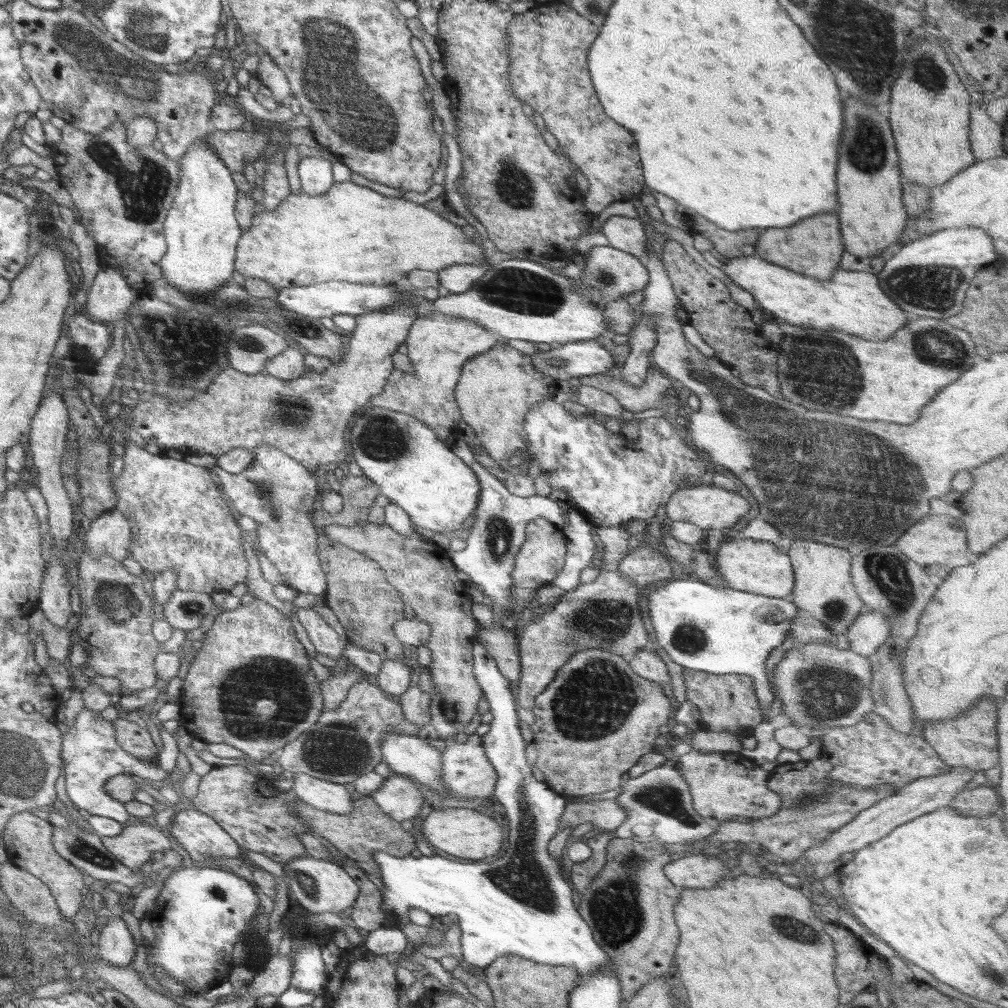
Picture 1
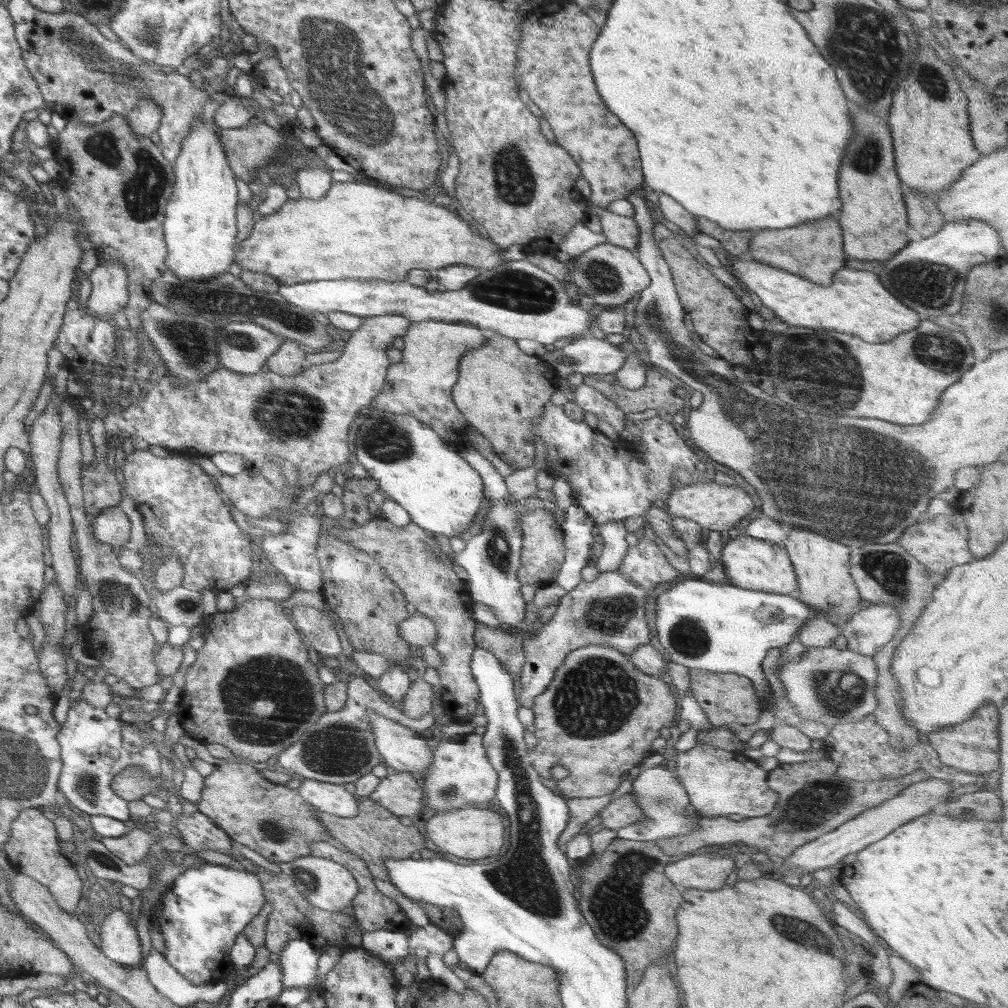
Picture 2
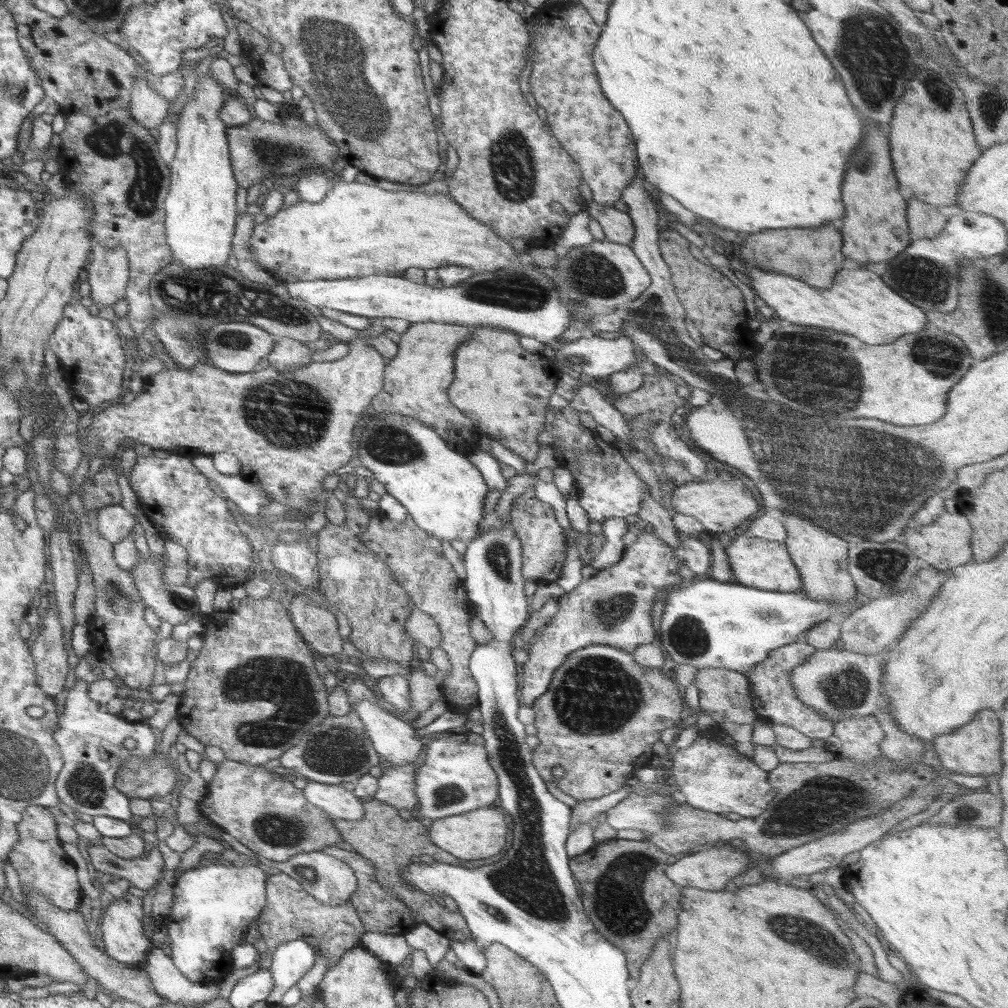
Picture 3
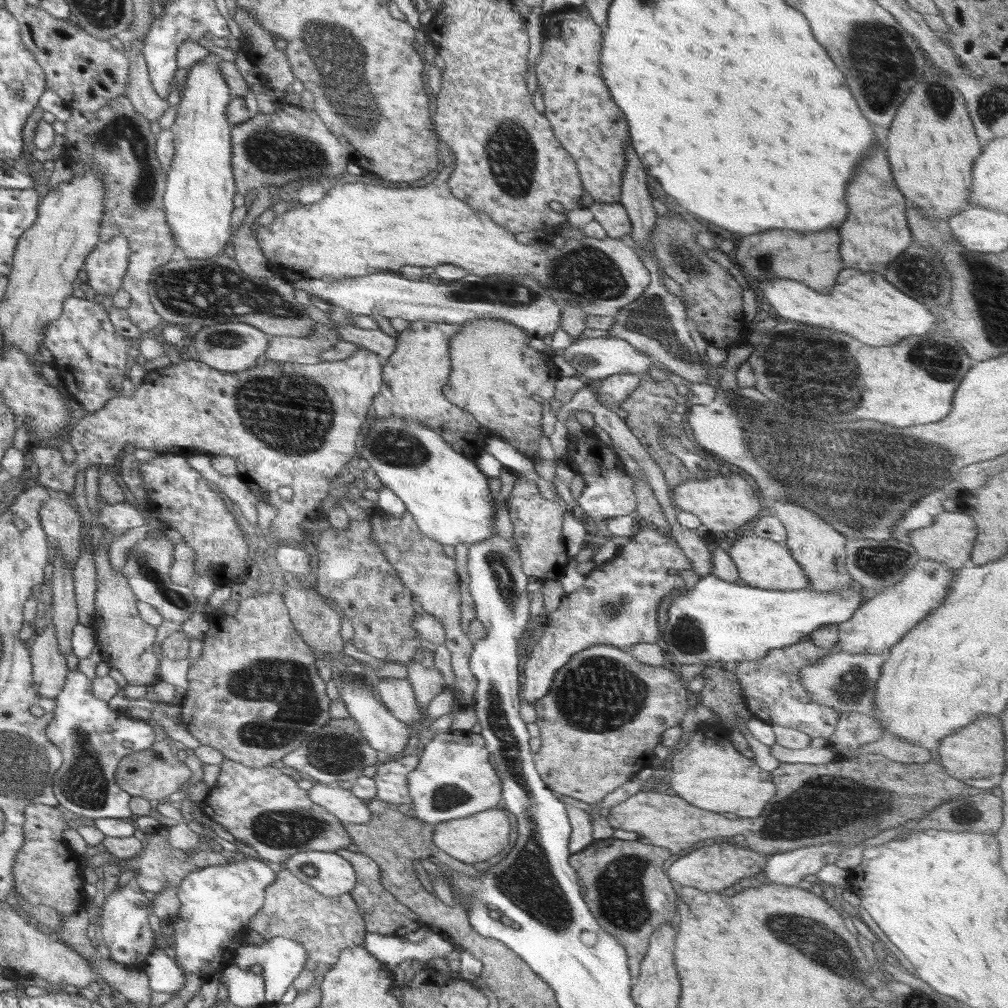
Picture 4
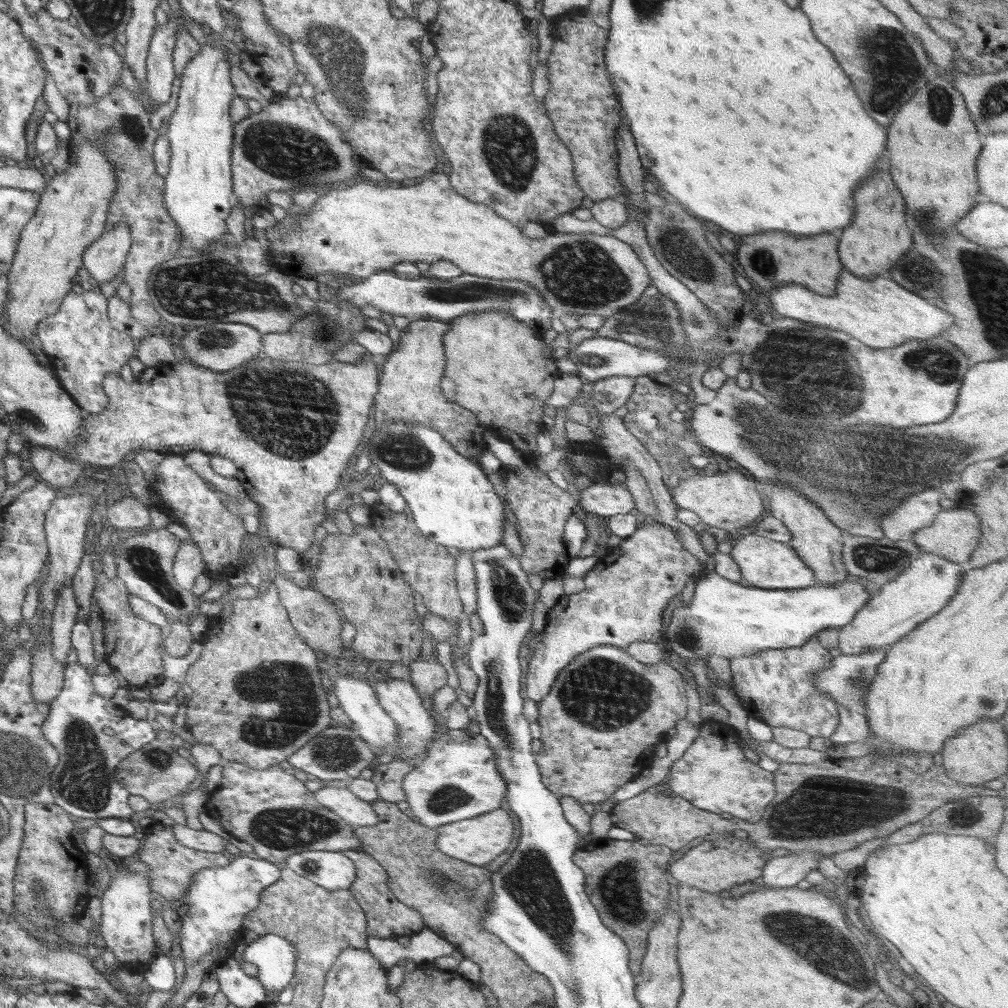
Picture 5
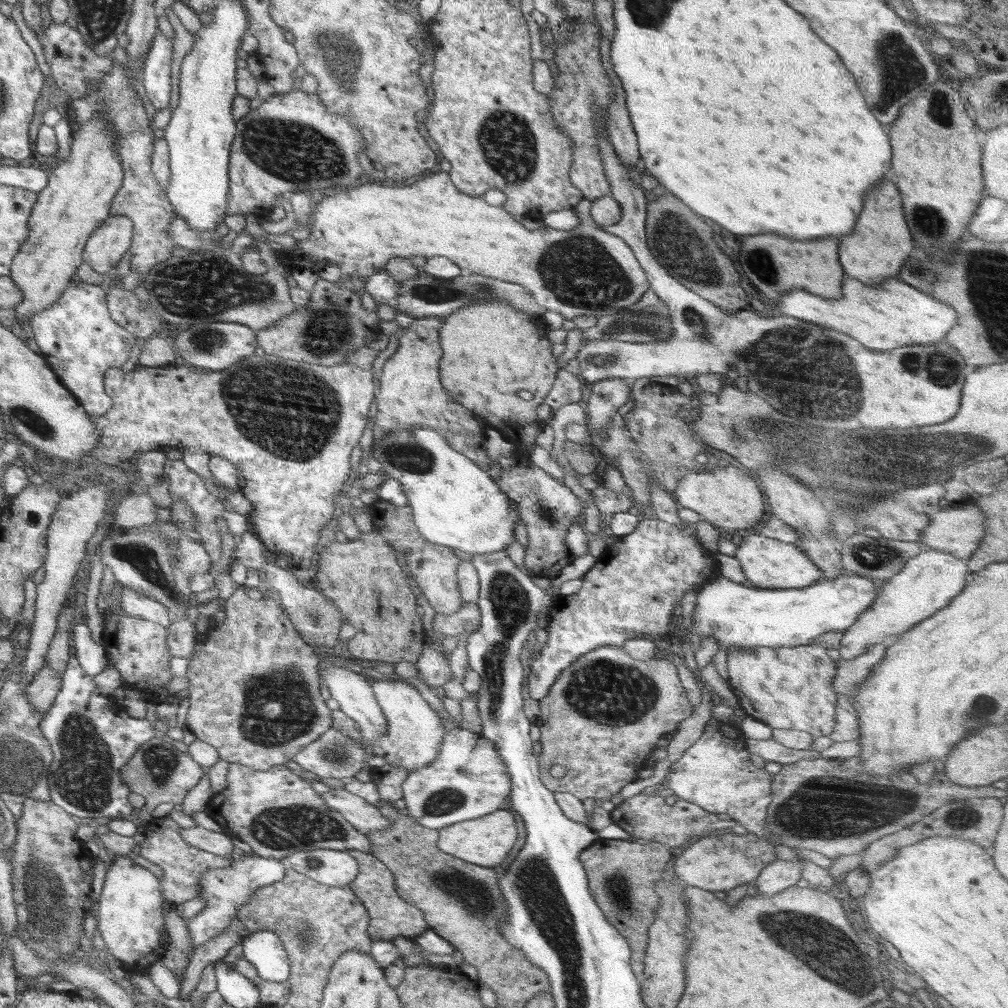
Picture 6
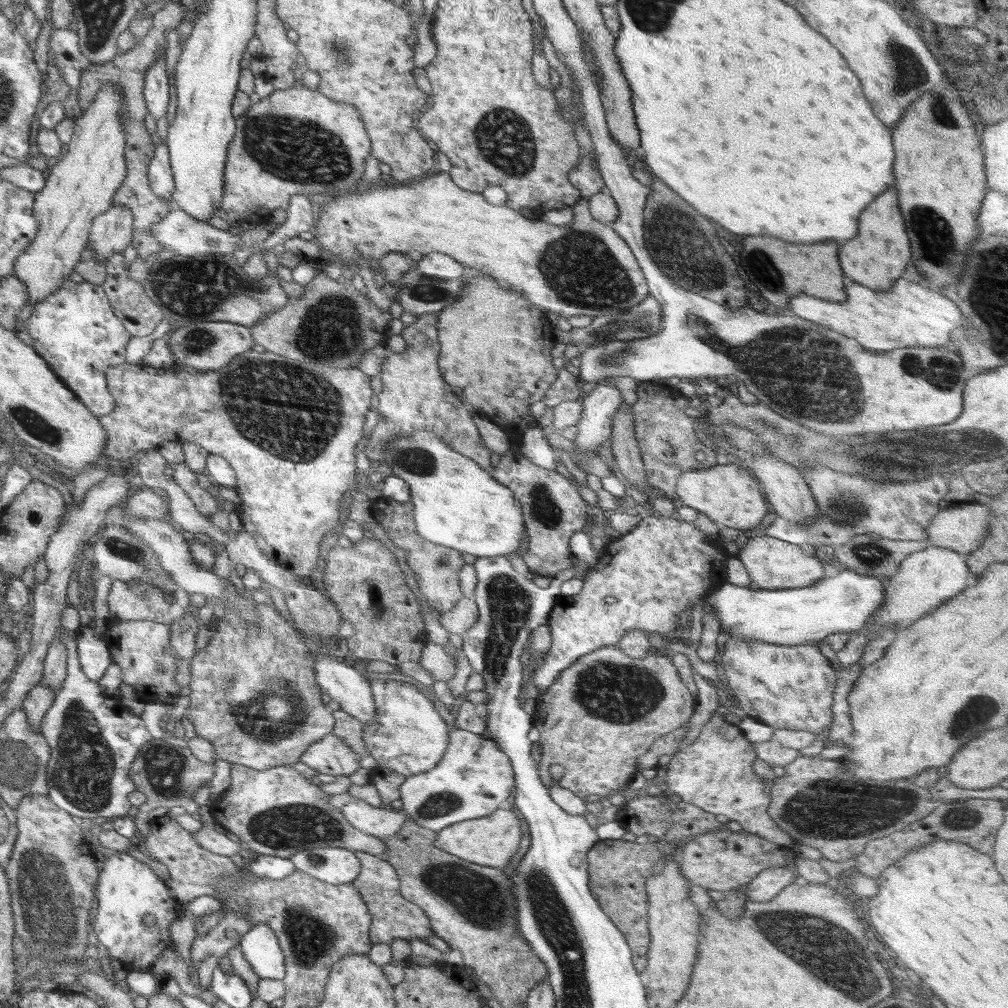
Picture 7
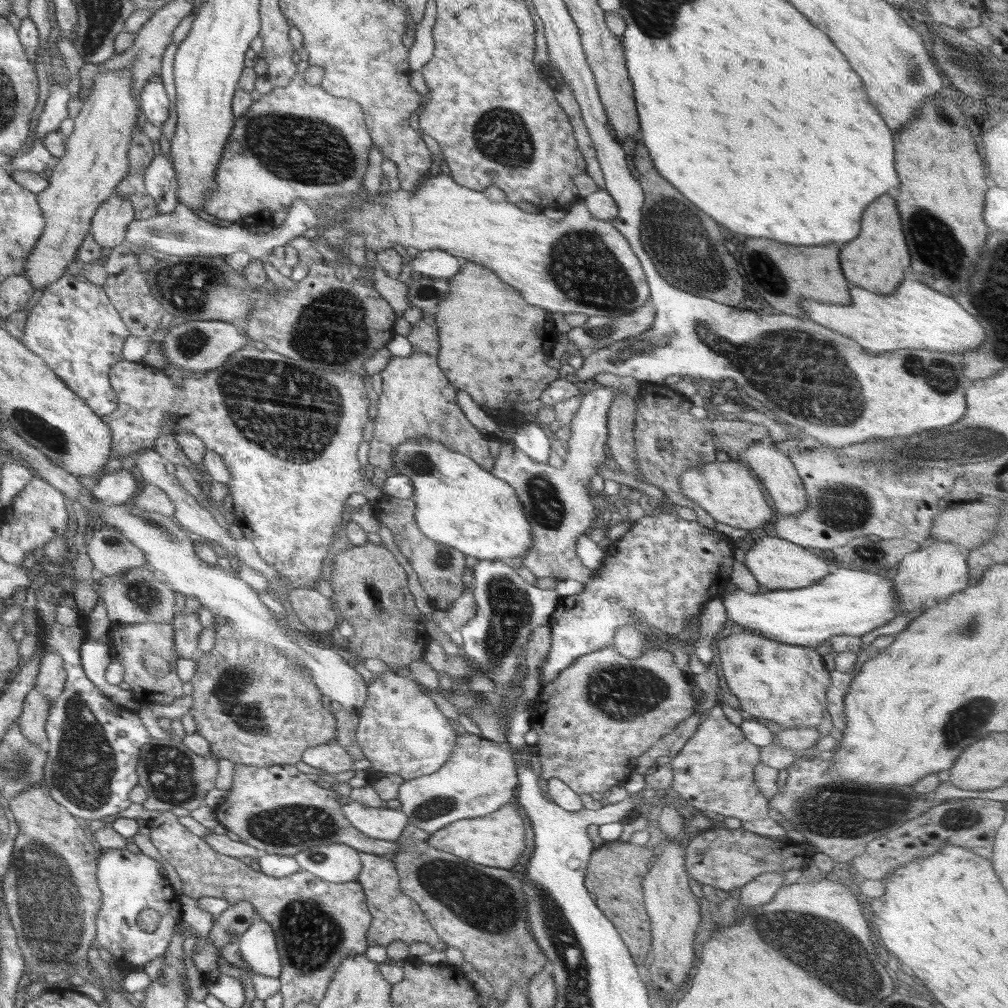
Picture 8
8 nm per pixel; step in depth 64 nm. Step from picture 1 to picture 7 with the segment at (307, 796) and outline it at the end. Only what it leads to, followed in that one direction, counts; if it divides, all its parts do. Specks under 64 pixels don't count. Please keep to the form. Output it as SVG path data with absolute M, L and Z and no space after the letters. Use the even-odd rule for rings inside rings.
M349 792L331 795L329 802L339 809L353 828L378 839L395 836L409 820L402 811L390 807L370 806L354 798Z

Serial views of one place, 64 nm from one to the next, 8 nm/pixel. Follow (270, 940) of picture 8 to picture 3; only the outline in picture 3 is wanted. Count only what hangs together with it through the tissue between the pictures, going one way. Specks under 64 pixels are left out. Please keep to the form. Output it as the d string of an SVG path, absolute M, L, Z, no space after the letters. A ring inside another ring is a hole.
M242 940L233 950L233 967L248 968L254 962L270 958L270 967L274 985L268 993L267 1002L278 1005L284 992L296 985L300 978L314 965L313 951L302 940L284 941L274 950L258 953L252 944Z

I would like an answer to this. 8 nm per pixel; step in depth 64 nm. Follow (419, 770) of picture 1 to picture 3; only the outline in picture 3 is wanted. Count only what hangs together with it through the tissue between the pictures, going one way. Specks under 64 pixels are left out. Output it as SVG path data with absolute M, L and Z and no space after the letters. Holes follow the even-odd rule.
M368 699L356 701L356 714L384 763L404 765L418 758L424 744L414 736L415 728L403 718Z

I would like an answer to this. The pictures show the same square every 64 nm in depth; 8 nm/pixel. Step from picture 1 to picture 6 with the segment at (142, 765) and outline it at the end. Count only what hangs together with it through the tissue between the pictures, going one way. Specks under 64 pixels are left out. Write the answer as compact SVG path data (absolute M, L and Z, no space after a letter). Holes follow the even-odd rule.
M70 655L67 669L62 675L61 690L56 702L44 713L41 731L49 740L54 754L54 762L49 772L49 788L52 790L50 801L59 808L78 818L80 821L123 819L134 810L128 801L130 787L122 781L120 768L134 756L134 753L148 740L156 736L156 728L147 719L128 715L124 705L119 705L113 697L98 692L98 684L81 668L75 655Z

